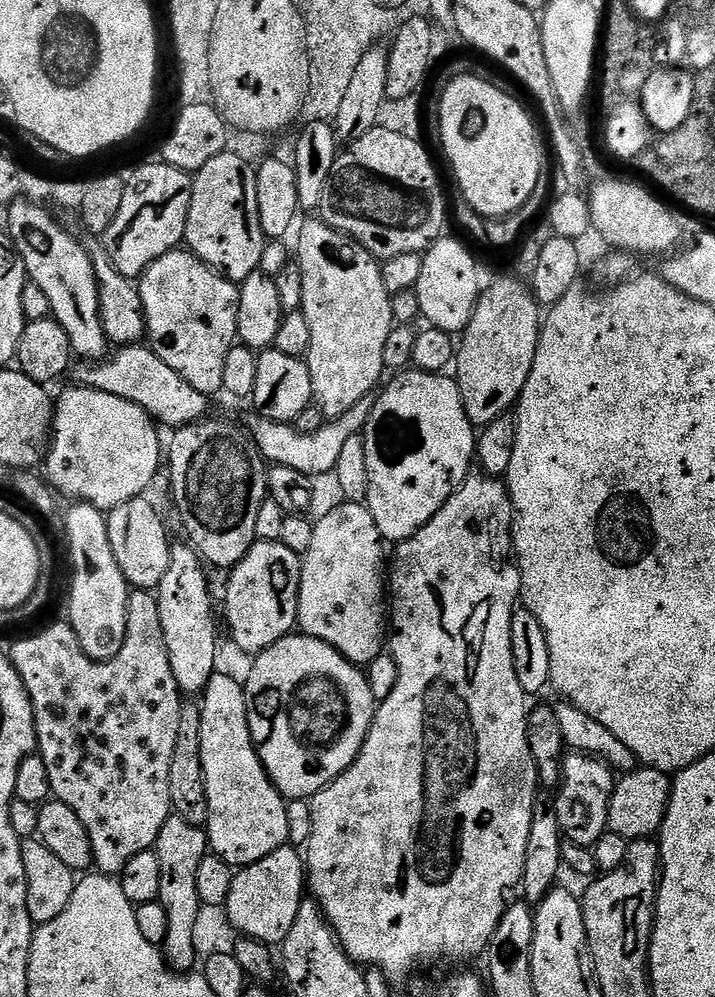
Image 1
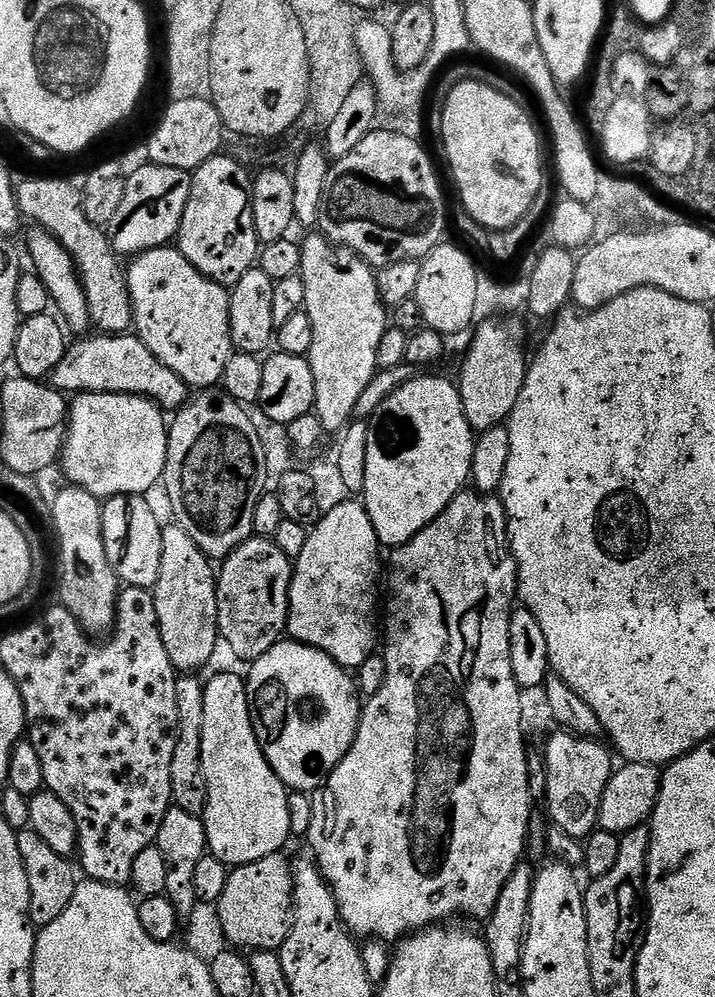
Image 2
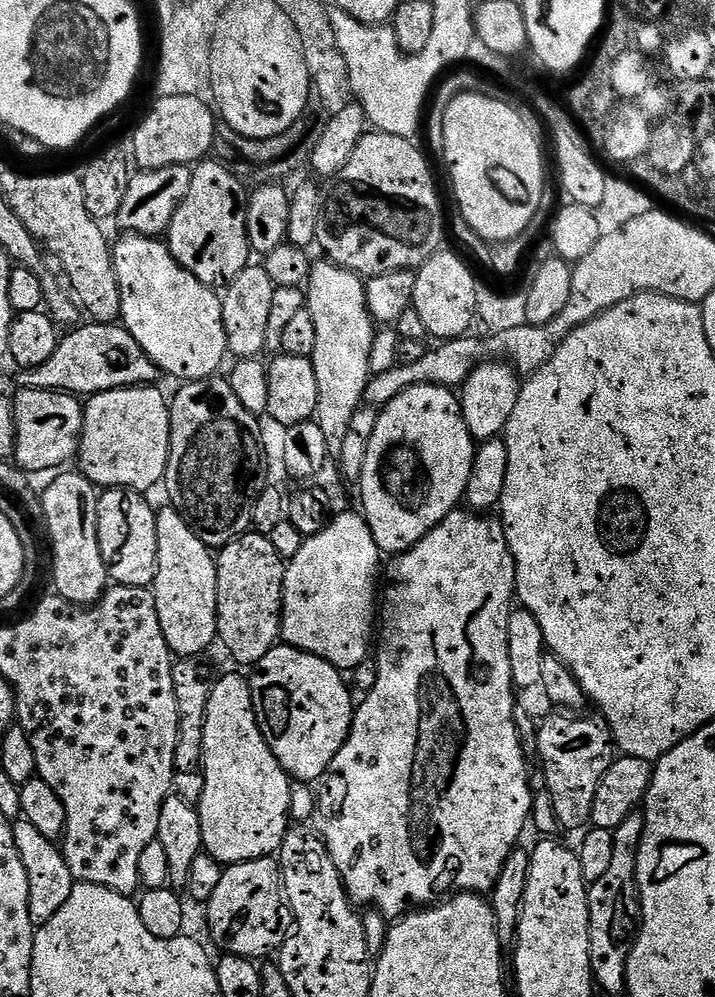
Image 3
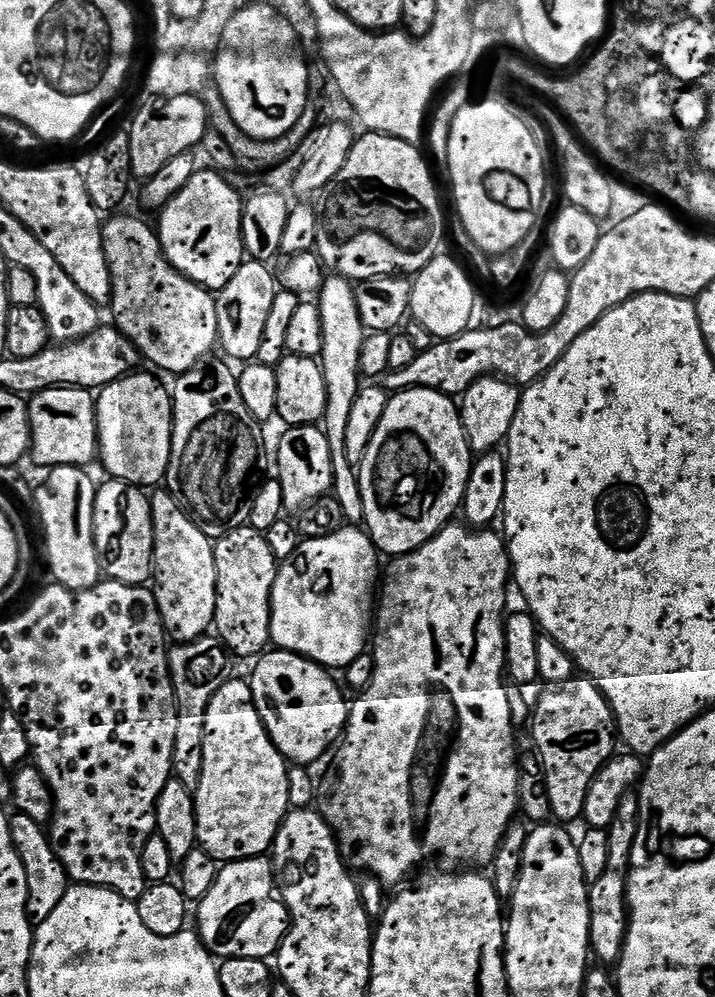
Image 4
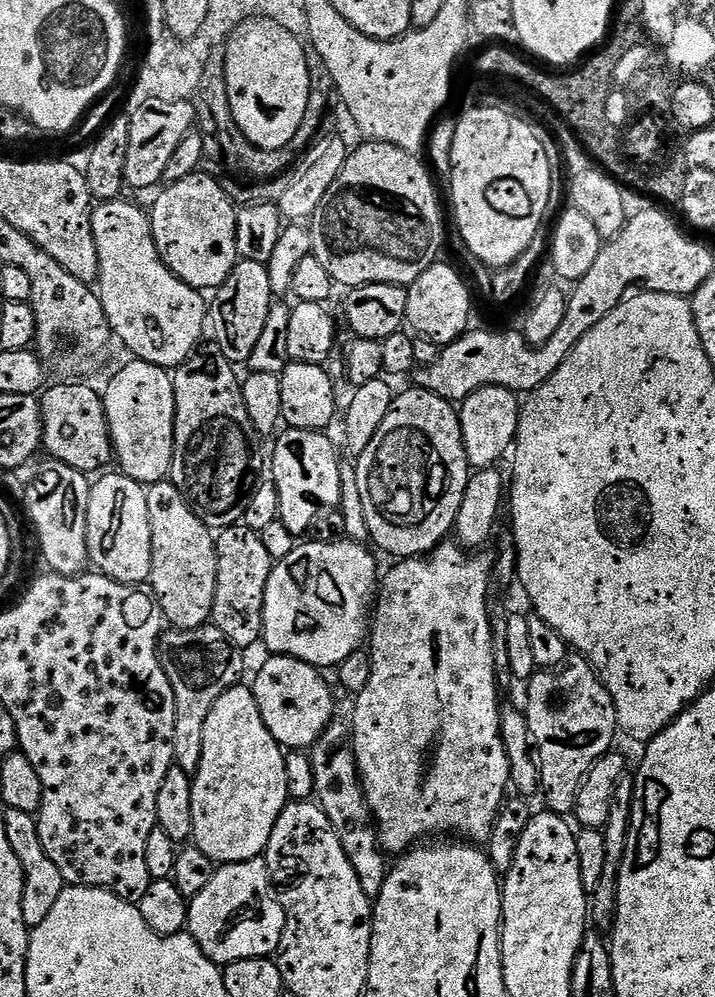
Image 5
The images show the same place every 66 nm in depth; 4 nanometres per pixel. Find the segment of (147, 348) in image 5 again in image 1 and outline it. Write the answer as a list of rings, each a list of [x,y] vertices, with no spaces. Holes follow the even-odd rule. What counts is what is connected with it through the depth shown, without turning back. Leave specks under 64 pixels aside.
[[[187,250],[162,254],[139,277],[146,340],[152,351],[178,370],[194,390],[209,398],[223,389],[226,358],[238,344],[239,287]]]

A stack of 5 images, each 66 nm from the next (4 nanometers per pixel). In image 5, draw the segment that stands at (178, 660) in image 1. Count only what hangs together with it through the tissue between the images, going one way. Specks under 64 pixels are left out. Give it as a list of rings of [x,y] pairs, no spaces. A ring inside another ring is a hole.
[[[171,479],[160,480],[147,489],[152,535],[152,578],[154,599],[173,629],[202,628],[211,621],[216,589],[216,536],[200,521],[188,497]]]

